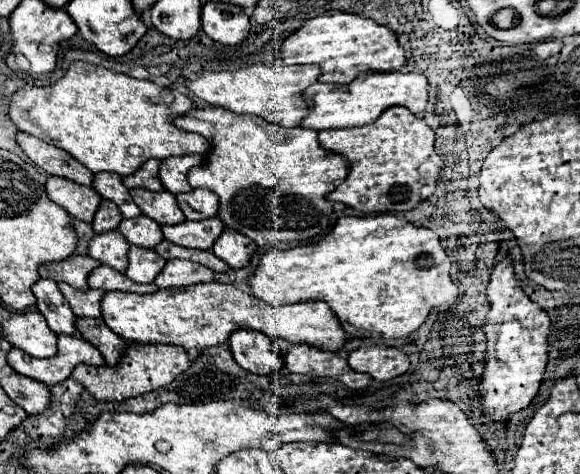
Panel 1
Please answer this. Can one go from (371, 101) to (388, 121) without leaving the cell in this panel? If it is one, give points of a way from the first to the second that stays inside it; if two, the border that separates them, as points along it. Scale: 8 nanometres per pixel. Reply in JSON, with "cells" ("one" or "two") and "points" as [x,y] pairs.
{"cells":"two","points":[[318,133],[323,130],[371,125],[384,111],[393,106],[408,108],[413,114],[422,116]]}

